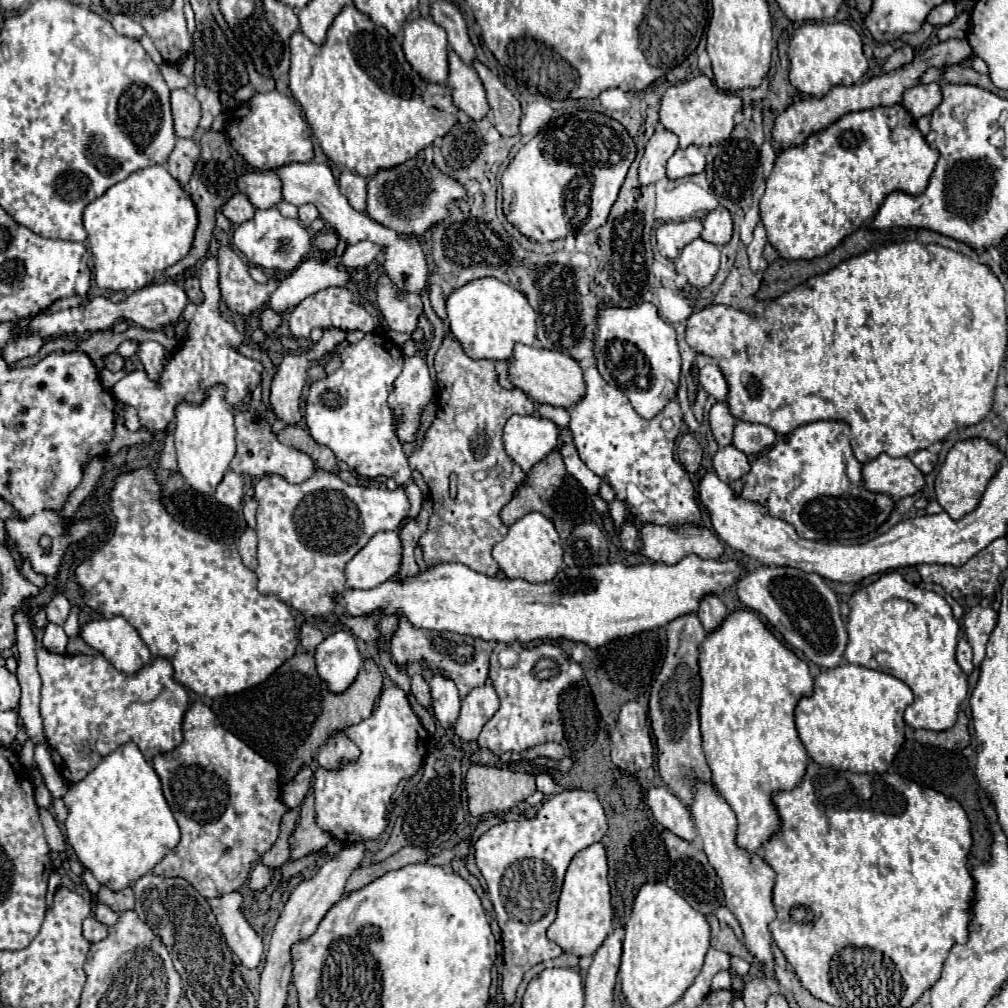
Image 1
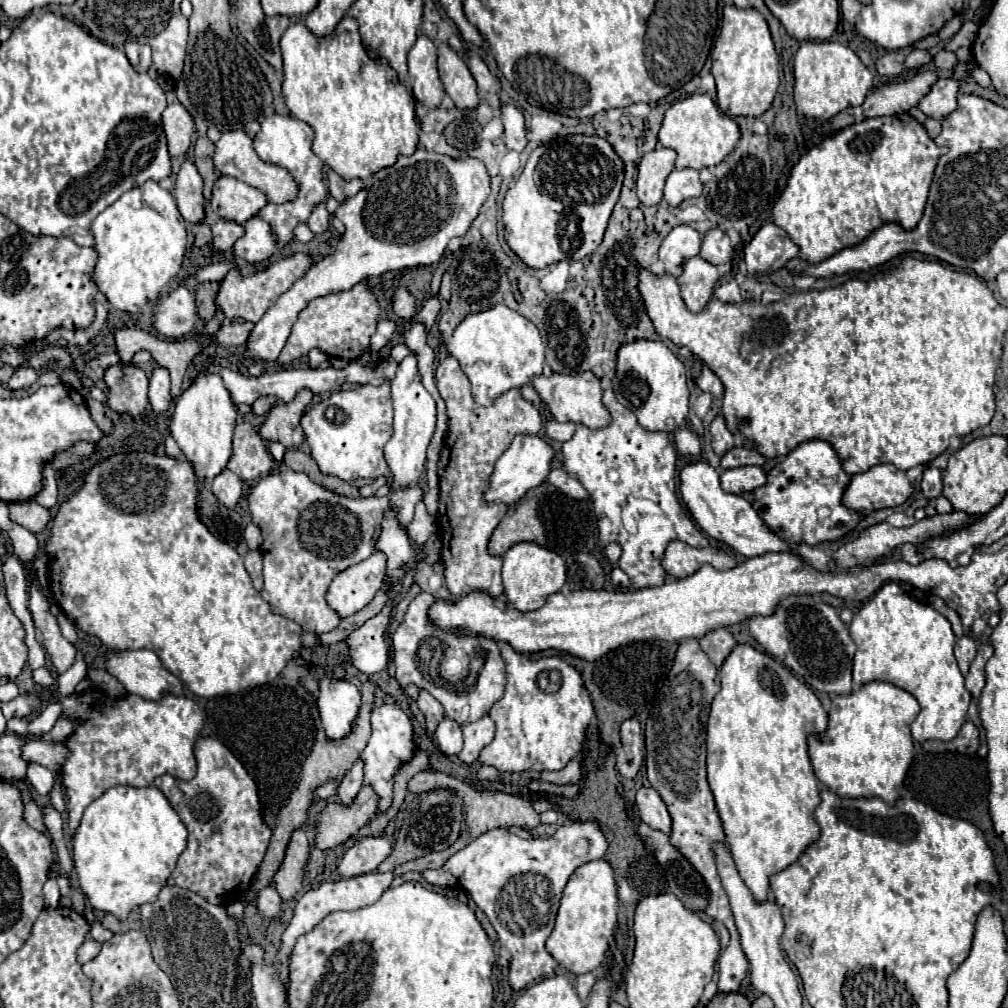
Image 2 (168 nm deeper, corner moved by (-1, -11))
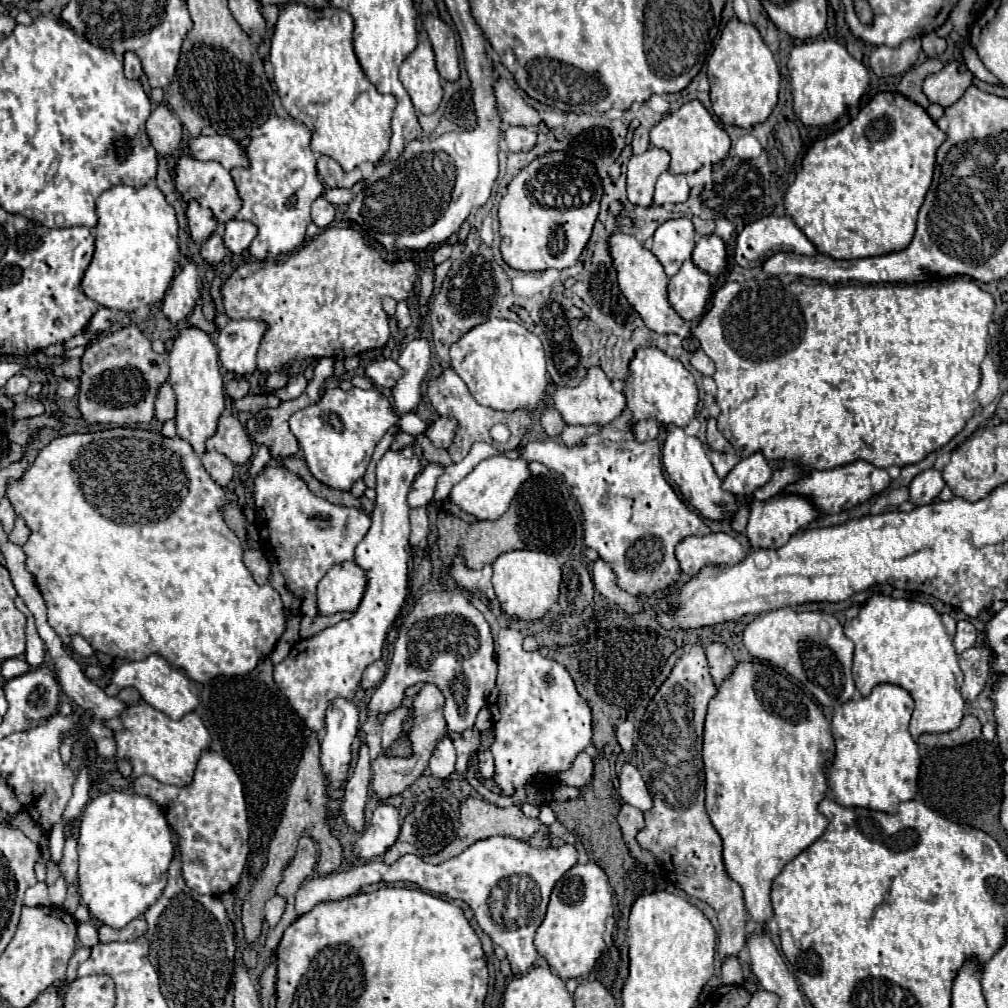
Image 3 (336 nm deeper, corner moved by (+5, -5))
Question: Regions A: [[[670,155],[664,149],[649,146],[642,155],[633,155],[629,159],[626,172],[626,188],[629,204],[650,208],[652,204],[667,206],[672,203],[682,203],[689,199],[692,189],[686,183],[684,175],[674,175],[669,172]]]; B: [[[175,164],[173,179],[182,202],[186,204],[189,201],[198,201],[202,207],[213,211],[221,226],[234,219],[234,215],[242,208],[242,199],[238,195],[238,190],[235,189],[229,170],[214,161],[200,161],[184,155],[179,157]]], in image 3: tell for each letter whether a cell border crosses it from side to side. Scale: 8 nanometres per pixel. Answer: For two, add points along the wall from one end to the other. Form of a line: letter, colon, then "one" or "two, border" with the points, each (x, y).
A: two, border (668, 171), (665, 170), (656, 179), (652, 195), (653, 203)
B: one

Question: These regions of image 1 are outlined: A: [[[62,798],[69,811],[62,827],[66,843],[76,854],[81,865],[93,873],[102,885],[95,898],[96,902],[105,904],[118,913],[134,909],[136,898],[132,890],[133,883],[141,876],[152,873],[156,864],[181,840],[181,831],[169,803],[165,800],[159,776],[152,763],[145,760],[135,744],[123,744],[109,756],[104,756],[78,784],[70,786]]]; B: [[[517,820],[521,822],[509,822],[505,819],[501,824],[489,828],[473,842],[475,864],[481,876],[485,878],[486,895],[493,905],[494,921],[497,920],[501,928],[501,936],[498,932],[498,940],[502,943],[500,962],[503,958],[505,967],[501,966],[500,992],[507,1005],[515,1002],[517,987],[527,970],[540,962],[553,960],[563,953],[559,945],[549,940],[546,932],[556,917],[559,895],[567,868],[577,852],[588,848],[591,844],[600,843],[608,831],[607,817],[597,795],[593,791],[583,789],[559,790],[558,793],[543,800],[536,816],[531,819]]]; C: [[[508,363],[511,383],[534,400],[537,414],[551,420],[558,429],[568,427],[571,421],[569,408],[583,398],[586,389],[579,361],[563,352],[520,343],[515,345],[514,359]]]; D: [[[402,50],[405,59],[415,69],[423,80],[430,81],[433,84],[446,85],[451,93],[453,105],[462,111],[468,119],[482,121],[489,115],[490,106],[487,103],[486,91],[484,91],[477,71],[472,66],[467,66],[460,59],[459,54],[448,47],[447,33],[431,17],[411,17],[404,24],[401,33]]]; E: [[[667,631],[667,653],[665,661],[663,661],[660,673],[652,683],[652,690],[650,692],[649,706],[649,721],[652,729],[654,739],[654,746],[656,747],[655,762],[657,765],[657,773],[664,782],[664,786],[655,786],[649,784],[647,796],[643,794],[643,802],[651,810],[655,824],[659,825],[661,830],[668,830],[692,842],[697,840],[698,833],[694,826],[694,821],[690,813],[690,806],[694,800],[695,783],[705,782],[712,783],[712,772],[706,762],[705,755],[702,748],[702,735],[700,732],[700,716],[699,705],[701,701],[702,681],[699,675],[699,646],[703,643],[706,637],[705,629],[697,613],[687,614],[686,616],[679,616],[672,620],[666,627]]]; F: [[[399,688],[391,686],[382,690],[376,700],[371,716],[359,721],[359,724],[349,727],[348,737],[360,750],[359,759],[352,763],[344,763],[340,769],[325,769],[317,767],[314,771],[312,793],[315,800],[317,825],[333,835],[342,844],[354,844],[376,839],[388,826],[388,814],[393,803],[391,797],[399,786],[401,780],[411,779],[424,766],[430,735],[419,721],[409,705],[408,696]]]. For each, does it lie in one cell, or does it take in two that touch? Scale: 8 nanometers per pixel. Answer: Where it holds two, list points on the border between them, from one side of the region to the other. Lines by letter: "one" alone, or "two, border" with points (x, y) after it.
A: two, border (102, 886), (106, 885), (113, 891), (119, 891), (127, 886), (131, 887)
B: one
C: two, border (537, 405), (548, 403), (568, 409)
D: two, border (449, 48), (447, 50), (448, 71), (446, 84)
E: two, border (665, 787), (677, 797), (689, 809)
F: one

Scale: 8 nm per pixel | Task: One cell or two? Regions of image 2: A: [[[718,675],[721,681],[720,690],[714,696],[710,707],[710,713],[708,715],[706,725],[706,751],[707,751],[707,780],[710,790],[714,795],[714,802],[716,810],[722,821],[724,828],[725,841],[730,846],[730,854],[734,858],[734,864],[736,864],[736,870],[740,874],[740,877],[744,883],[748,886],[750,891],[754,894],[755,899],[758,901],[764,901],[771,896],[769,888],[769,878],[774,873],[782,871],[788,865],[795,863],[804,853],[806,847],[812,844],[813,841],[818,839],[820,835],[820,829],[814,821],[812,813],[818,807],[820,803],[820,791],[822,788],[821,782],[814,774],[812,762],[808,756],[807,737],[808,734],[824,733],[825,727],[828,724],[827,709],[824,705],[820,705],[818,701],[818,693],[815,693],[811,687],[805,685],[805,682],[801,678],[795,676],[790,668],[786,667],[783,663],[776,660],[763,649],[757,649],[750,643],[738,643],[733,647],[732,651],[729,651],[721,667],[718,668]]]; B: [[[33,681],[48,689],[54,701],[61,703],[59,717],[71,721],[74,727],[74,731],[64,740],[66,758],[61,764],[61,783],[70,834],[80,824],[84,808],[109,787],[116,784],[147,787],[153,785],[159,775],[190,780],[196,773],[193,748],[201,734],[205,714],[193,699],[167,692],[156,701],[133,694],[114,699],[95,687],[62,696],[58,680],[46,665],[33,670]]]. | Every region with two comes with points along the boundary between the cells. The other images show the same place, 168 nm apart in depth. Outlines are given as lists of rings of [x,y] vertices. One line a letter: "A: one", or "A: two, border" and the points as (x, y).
A: one
B: one

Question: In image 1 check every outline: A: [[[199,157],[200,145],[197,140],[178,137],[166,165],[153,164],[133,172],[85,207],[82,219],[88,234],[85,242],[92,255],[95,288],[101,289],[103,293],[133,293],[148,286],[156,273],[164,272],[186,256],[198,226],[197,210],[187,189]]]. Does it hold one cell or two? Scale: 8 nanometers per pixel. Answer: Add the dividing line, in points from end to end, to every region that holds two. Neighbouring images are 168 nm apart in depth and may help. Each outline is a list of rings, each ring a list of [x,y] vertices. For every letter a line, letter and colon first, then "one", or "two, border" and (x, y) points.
A: two, border (166, 165), (168, 173), (186, 190)

